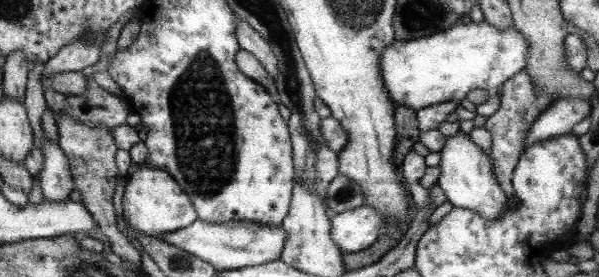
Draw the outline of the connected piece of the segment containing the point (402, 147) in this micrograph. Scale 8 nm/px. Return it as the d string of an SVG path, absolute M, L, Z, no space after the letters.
M395 104L396 117L396 150L395 159L401 166L407 154L413 150L413 145L420 140L419 121L415 110Z

